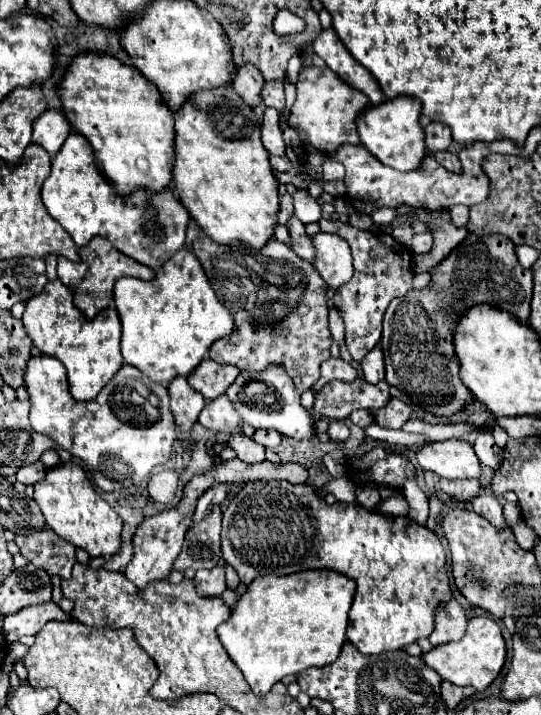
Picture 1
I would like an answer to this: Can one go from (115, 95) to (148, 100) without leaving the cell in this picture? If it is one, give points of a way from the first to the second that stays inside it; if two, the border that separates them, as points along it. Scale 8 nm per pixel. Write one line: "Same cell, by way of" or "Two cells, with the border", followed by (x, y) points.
Same cell, by way of (147, 102)

